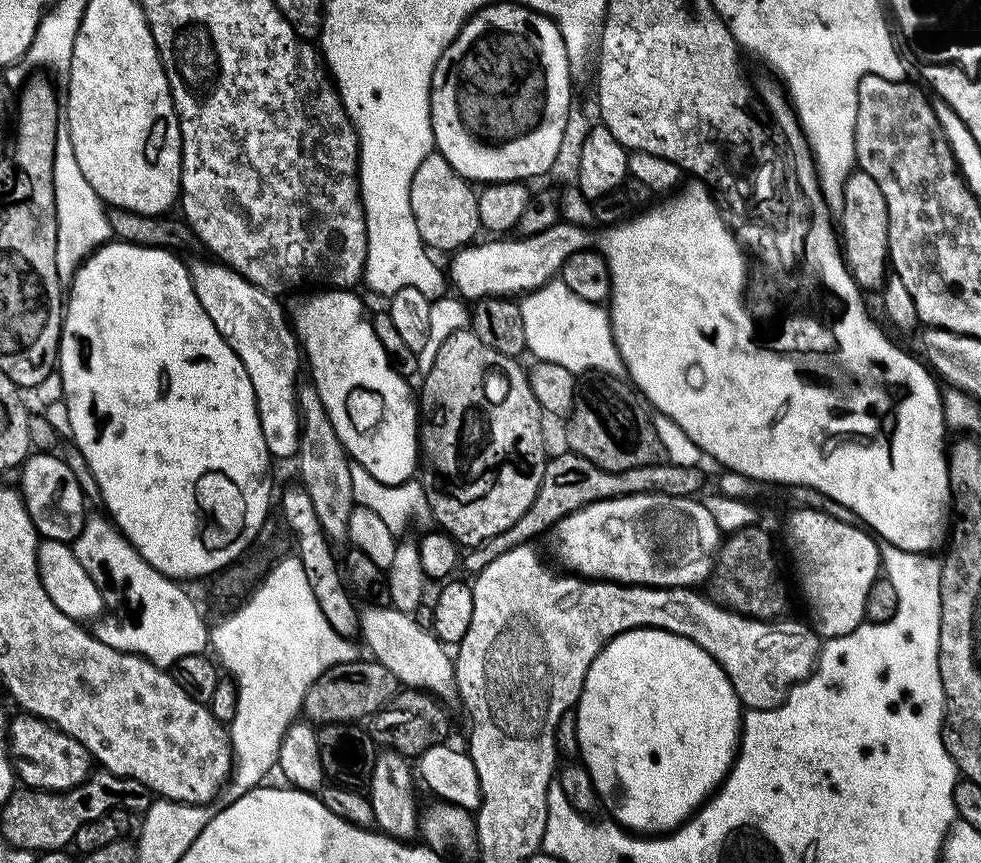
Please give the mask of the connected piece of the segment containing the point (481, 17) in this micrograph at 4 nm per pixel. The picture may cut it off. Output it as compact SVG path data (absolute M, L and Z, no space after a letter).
M496 2L489 3L487 8L481 8L472 19L464 23L464 27L452 39L450 46L438 58L438 62L432 71L432 84L436 88L436 121L432 123L432 143L435 151L442 154L442 158L446 158L446 162L450 162L450 166L454 166L454 170L459 176L464 177L469 182L475 182L477 185L483 186L485 184L501 184L502 182L510 182L511 180L518 180L521 182L531 181L531 176L544 176L556 164L556 159L560 156L560 147L564 144L564 131L568 128L568 111L572 108L572 76L574 76L573 69L568 66L568 55L566 54L566 46L562 42L562 34L558 30L558 26L548 16L542 15L540 12L533 12L531 8L524 7L523 3L516 2L516 4L496 4Z

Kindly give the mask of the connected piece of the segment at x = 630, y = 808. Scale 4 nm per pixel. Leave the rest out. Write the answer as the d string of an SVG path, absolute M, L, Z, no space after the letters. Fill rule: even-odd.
M634 627L629 632L623 632L614 637L594 658L584 679L584 689L581 691L579 703L574 708L575 714L576 741L580 743L578 756L583 766L588 769L599 803L603 807L605 804L612 811L609 812L611 819L632 834L668 834L680 828L684 821L691 818L700 805L724 783L729 770L732 769L732 763L736 761L736 754L740 746L742 703L722 666L714 658L710 658L710 654L706 654L706 650L702 650L702 646L690 642L690 638L682 638L678 634L661 628ZM668 756L700 756L700 788L684 788L683 778L672 776L672 760Z

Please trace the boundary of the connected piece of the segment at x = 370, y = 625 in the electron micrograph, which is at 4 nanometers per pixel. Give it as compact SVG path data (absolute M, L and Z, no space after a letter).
M365 607L359 613L359 635L368 643L371 659L382 663L399 680L401 685L412 690L425 691L441 702L456 700L455 666L453 657L436 656L436 648L441 644L427 627L423 628L409 613L394 607Z

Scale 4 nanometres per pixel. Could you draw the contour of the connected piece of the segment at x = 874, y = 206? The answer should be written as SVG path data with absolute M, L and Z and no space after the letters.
M854 170L844 183L844 205L838 210L842 237L842 255L861 290L883 289L890 275L888 262L888 207L878 182L870 174Z

